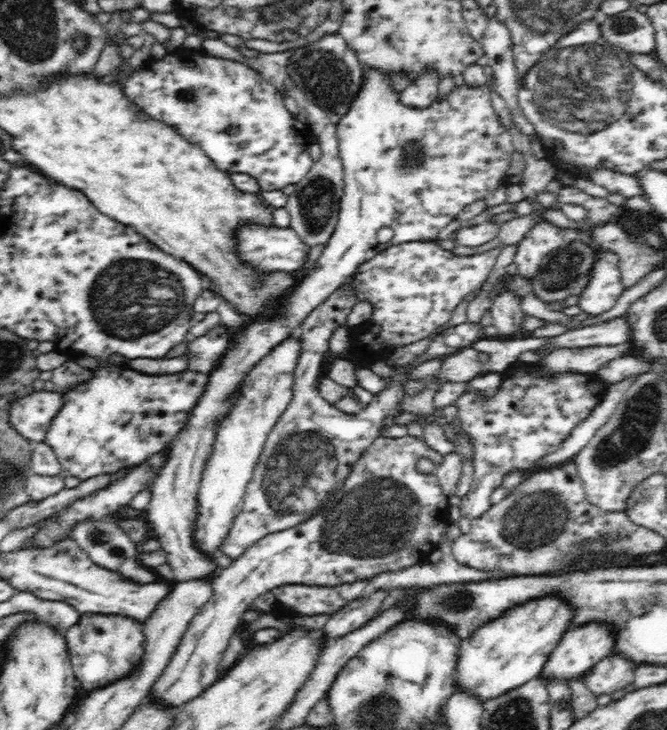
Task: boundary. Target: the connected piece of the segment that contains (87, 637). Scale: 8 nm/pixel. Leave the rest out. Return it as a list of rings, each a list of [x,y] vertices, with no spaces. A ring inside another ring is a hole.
[[[81,613],[79,621],[64,635],[73,676],[88,693],[129,675],[144,654],[146,635],[143,624],[120,614]]]

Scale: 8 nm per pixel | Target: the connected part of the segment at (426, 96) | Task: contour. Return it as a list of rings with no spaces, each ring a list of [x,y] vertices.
[[[426,69],[400,92],[400,100],[412,107],[430,106],[438,98],[438,83],[438,73],[434,69]]]

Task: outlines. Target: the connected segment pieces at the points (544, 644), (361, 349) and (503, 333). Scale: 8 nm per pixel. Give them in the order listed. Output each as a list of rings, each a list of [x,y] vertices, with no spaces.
[[[558,594],[524,602],[514,610],[506,609],[498,618],[480,625],[468,638],[461,639],[455,687],[478,695],[483,704],[539,677],[562,635],[570,629],[572,618],[574,608]]]
[[[436,240],[403,242],[385,248],[374,258],[359,265],[358,270],[346,283],[351,286],[357,302],[368,301],[372,305],[372,316],[367,322],[351,327],[350,358],[368,368],[372,362],[384,360],[386,354],[394,348],[432,336],[439,326],[450,320],[456,306],[461,306],[470,292],[483,285],[502,248],[498,246],[485,253],[459,256],[440,247]]]
[[[502,291],[492,298],[491,316],[492,326],[496,326],[498,337],[514,338],[519,333],[525,336],[522,320],[525,313],[519,306],[519,298],[512,291]]]

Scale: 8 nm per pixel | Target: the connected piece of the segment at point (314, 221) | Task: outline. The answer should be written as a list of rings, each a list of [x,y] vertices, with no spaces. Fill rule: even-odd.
[[[296,86],[291,91],[293,98],[301,112],[306,114],[308,128],[313,134],[312,138],[321,148],[321,157],[313,161],[313,167],[306,174],[306,177],[295,184],[295,190],[287,196],[286,210],[289,212],[290,224],[294,232],[301,238],[301,241],[308,246],[322,246],[326,244],[337,225],[339,215],[340,197],[343,193],[344,174],[343,164],[339,157],[339,148],[336,134],[336,125],[328,119],[328,113],[308,100],[304,93]]]

